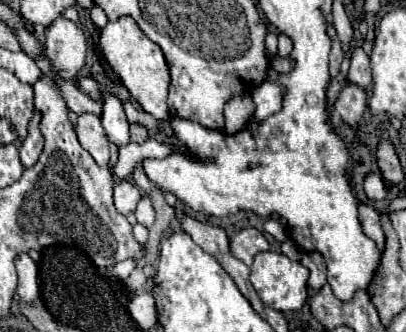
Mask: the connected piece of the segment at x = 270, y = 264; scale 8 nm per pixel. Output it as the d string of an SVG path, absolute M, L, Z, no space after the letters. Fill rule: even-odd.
M267 251L267 253L255 255L249 281L265 305L285 313L285 311L299 311L303 307L307 299L307 277L309 277L309 271L299 261L291 261L283 253Z

